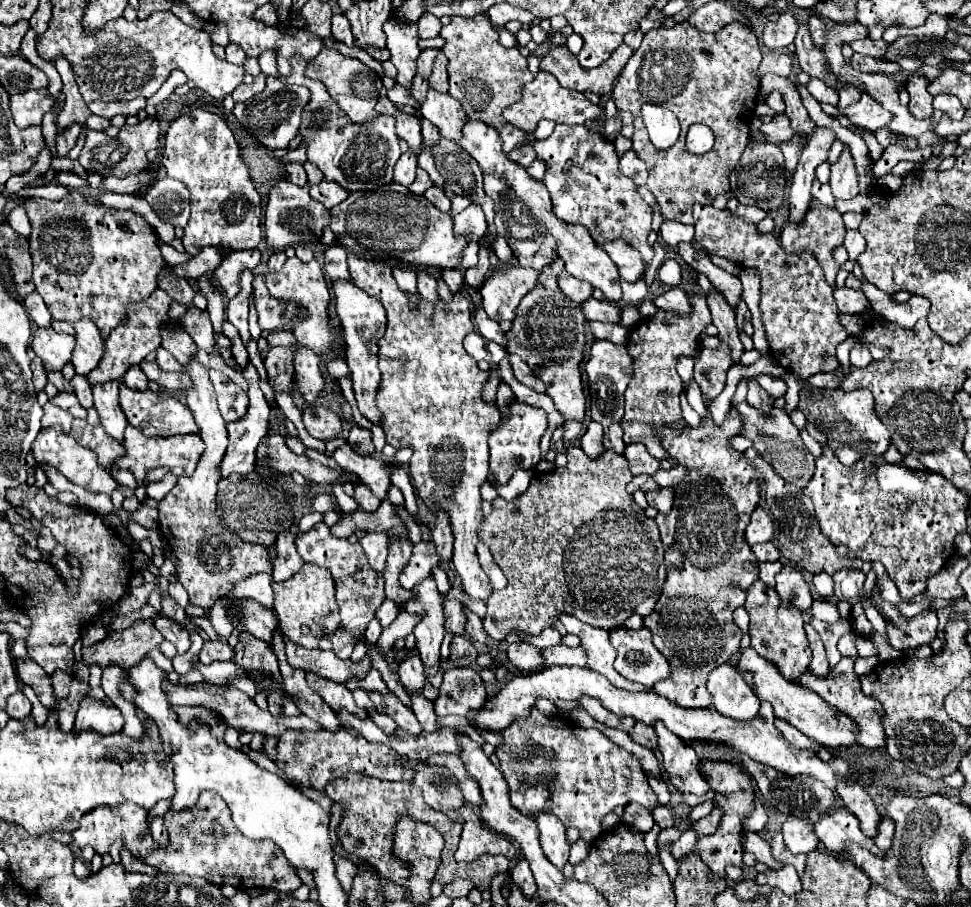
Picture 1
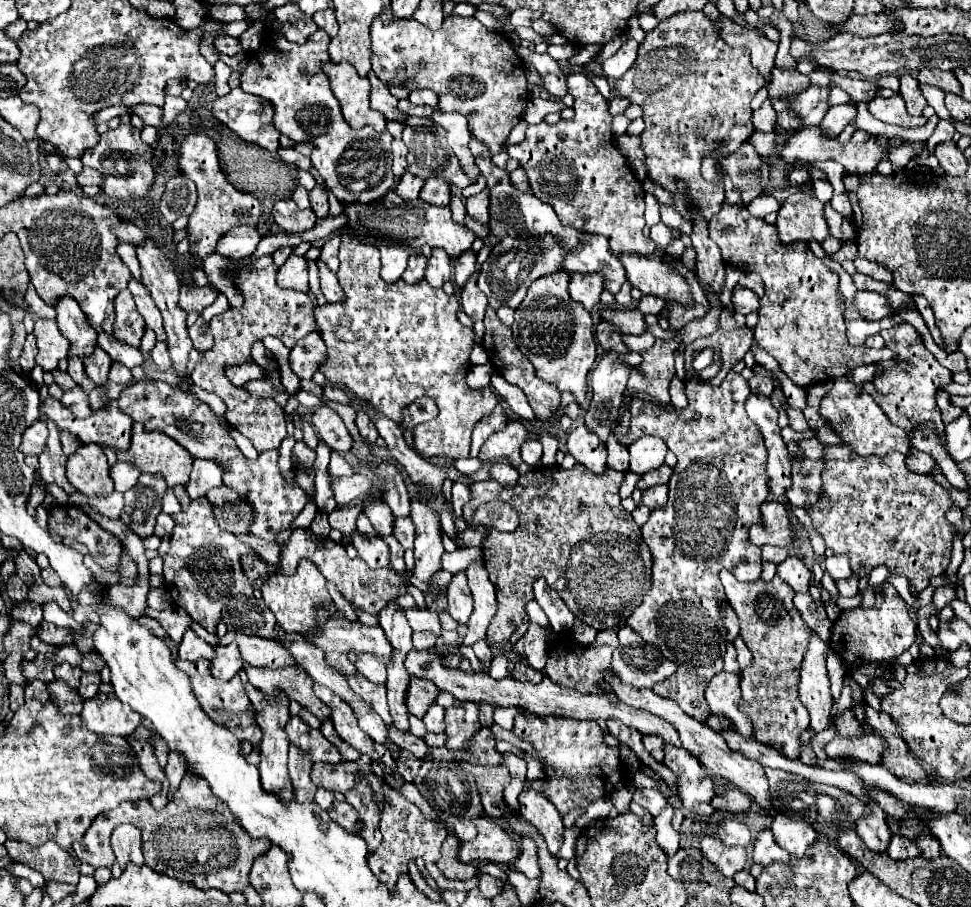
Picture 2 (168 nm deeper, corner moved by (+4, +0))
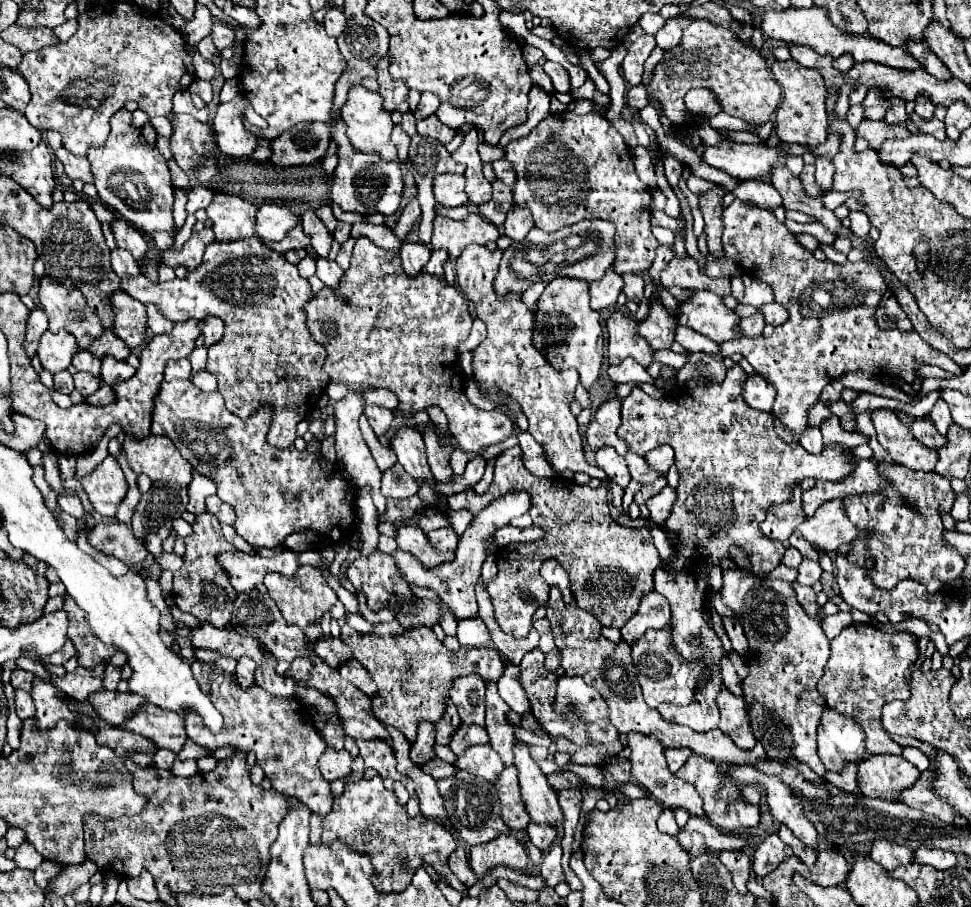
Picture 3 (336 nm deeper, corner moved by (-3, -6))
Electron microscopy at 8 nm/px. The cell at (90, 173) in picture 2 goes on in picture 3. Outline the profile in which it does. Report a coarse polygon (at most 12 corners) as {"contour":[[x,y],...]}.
{"contour":[[67,149],[55,151],[71,179],[93,183],[91,165],[85,157],[75,157]]}

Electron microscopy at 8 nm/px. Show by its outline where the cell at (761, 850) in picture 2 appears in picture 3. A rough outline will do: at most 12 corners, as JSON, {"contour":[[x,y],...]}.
{"contour":[[769,835],[753,853],[753,871],[765,877],[791,857],[791,847]]}

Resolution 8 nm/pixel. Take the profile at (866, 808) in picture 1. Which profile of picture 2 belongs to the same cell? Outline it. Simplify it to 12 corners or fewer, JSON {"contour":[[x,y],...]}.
{"contour":[[876,803],[856,823],[870,851],[886,853],[892,837],[886,815]]}

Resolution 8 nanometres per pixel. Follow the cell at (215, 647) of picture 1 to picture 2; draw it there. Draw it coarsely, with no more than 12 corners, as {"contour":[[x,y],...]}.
{"contour":[[236,643],[216,647],[212,675],[230,681],[244,665]]}

